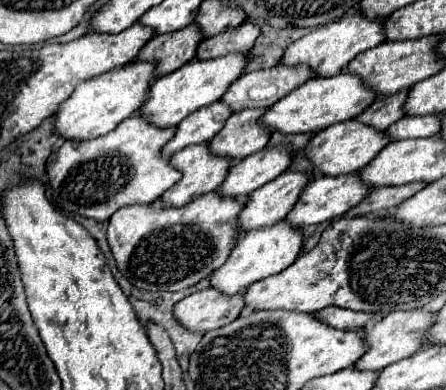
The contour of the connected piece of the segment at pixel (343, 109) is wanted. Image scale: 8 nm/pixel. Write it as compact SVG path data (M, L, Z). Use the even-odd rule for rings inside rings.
M338 73L336 77L318 77L310 79L298 89L290 91L286 97L276 101L272 107L266 109L266 113L258 119L258 125L264 129L270 129L272 133L314 133L320 129L326 129L328 125L354 119L360 115L370 103L374 101L374 95L362 87L362 81L358 77L352 77L348 73Z

